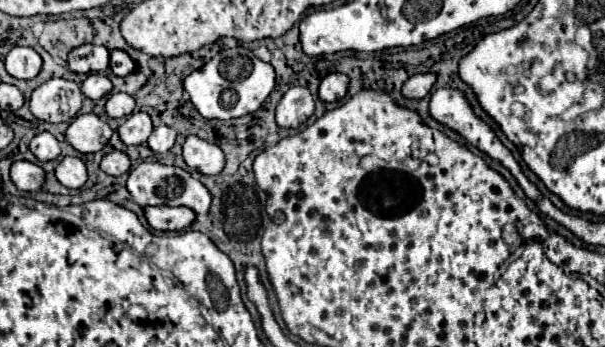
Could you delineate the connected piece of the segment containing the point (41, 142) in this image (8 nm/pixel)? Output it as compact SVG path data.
M39 133L33 137L31 145L29 145L31 153L39 159L39 161L51 161L51 159L57 159L59 153L61 153L61 147L59 147L59 141L51 135L51 133Z

